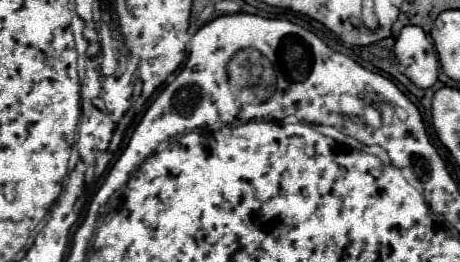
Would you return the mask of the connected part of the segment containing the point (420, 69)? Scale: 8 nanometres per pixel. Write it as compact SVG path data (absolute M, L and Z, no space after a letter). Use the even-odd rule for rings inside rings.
M405 26L395 42L395 56L399 70L417 86L431 88L437 82L439 60L433 42L427 38L423 28Z

